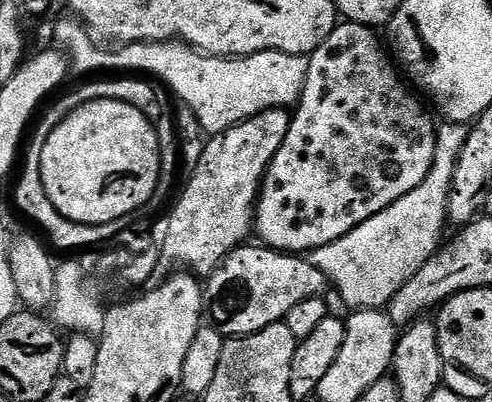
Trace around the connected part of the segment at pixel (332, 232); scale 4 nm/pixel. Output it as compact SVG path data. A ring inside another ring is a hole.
M343 20L331 33L329 40L325 40L325 44L321 44L321 48L317 48L310 54L307 63L307 83L303 85L303 95L299 97L291 114L289 132L285 136L285 142L281 144L281 148L277 148L267 169L267 175L263 177L263 184L259 187L259 200L255 203L253 230L257 238L259 234L258 241L262 245L273 250L281 250L285 254L303 256L325 244L333 244L333 240L341 240L341 236L353 232L353 228L357 228L357 224L369 220L369 216L377 216L377 212L389 208L389 204L393 204L393 200L401 200L401 196L405 196L405 192L413 192L413 188L417 188L417 184L421 184L421 180L425 180L425 176L429 174L435 151L436 123L431 123L431 118L423 111L422 104L407 91L408 83L401 77L400 71L393 65L384 43L382 46L375 34L378 33L370 26Z

